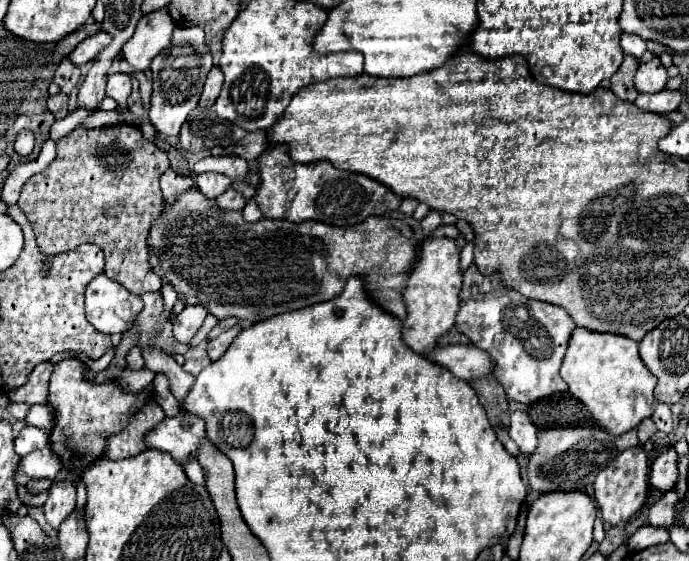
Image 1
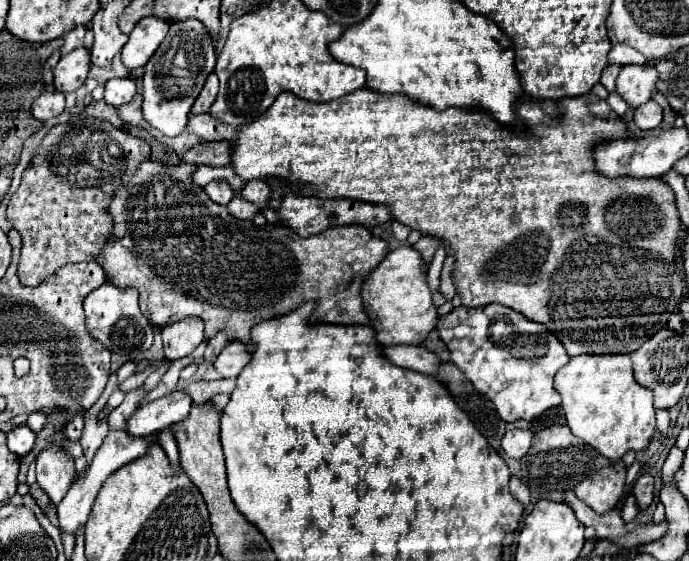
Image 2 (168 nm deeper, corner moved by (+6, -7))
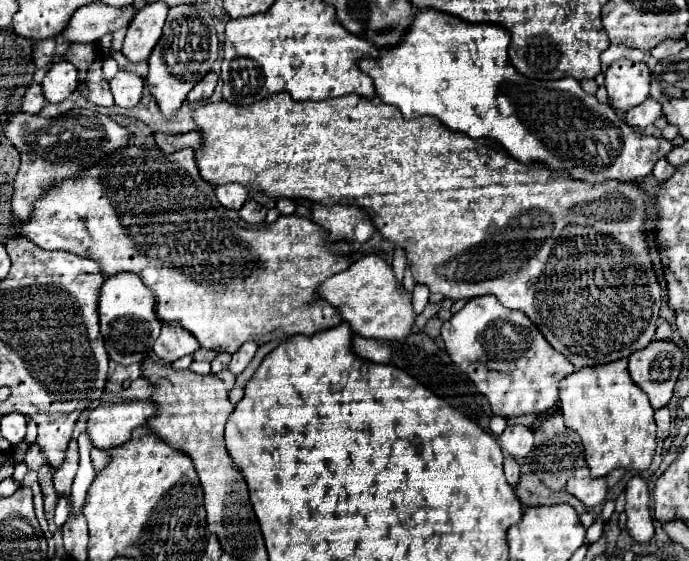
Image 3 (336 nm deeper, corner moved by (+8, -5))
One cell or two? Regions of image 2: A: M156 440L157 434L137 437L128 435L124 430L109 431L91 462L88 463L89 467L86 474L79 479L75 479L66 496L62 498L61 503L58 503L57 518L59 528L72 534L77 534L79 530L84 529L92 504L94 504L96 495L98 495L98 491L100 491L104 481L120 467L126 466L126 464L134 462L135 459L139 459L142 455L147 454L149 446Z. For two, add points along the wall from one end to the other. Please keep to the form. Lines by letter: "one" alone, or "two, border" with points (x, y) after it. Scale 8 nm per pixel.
A: one

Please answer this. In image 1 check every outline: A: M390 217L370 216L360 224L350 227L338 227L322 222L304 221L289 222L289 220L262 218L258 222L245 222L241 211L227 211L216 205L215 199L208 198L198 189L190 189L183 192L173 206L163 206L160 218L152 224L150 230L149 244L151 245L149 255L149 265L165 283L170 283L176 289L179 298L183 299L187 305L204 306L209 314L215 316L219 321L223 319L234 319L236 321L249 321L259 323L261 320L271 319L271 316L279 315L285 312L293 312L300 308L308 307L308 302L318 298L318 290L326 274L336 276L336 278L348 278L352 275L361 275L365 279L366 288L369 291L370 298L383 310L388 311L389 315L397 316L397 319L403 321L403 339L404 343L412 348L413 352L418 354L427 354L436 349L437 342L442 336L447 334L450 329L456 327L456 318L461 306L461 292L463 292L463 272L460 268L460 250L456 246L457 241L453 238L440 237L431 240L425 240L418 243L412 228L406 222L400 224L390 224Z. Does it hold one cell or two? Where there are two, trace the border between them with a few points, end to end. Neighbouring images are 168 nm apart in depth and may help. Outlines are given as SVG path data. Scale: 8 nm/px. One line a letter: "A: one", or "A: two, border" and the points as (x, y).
A: two, border (420, 244), (417, 257), (403, 289), (403, 302), (406, 309), (403, 321)

